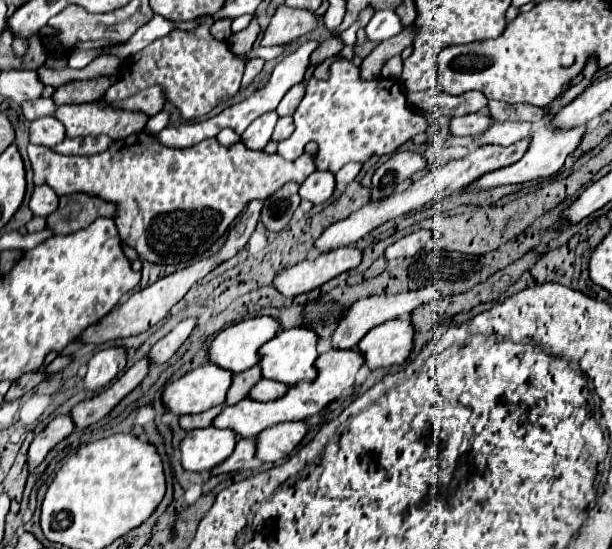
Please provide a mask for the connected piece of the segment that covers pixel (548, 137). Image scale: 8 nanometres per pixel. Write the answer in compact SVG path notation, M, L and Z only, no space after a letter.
M544 126L544 128L538 128L532 136L532 142L526 150L526 154L522 156L522 160L518 160L516 164L510 164L508 168L500 168L496 172L488 172L484 176L480 176L478 180L474 180L470 186L466 186L464 190L468 192L480 192L480 190L492 190L492 188L498 188L498 186L504 186L504 184L520 184L520 182L528 182L528 180L536 180L536 178L546 178L546 176L552 176L556 174L566 156L570 152L574 152L574 148L580 144L580 138L584 134L584 126L580 128L574 128L574 130L552 130L550 126Z

